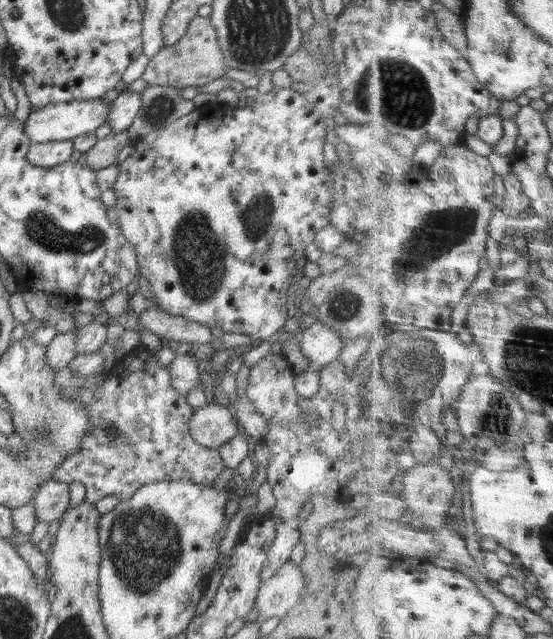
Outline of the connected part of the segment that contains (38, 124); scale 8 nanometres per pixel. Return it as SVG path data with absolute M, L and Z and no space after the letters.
M101 98L88 101L70 101L69 103L48 103L42 108L30 111L26 121L23 122L24 132L32 143L48 141L67 141L80 136L82 133L95 132L104 122L111 109L111 103Z

